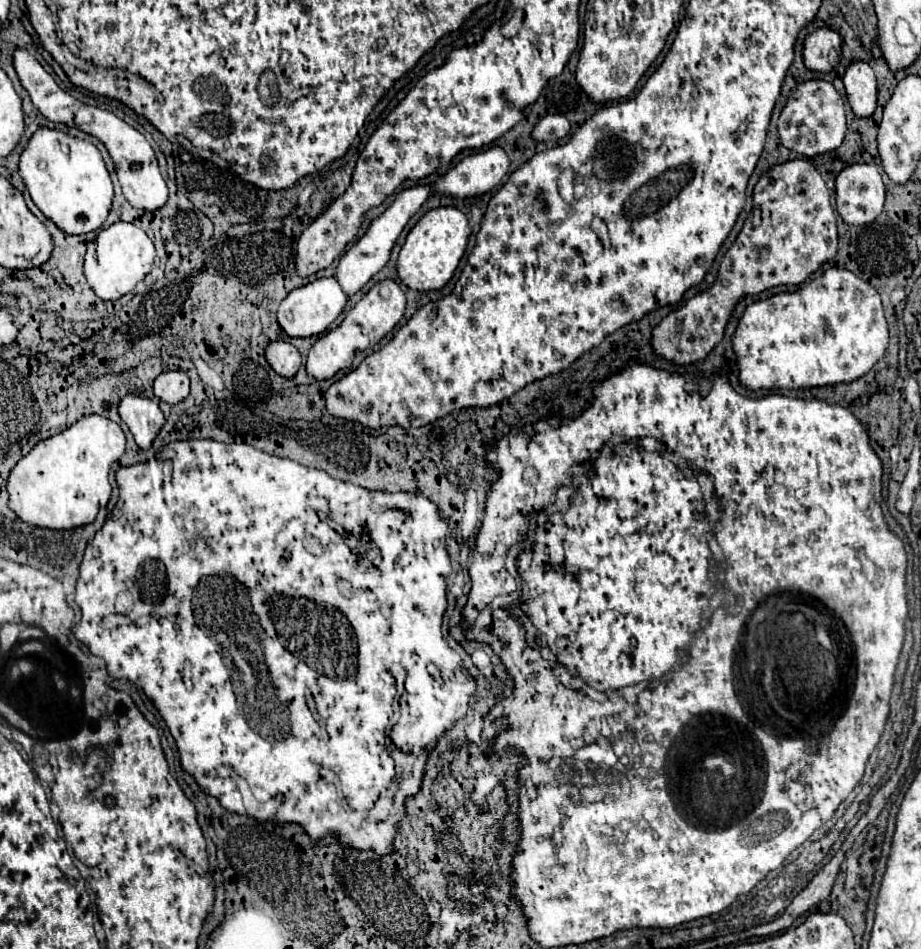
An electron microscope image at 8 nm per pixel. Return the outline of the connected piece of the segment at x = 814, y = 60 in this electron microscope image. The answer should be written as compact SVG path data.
M819 28L805 38L805 66L813 72L831 72L833 66L829 62L831 52L841 54L841 38L831 28Z

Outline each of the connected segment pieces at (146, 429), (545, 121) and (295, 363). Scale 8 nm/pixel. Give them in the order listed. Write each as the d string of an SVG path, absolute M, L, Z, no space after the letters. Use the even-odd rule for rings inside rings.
M127 394L119 404L119 416L129 426L139 448L151 448L155 436L163 428L163 412L155 400Z
M545 116L537 122L537 140L539 142L555 142L559 138L565 138L569 134L571 126L565 116Z
M271 342L265 350L265 358L271 364L271 368L285 378L293 378L301 366L301 354L297 352L295 346L289 342Z

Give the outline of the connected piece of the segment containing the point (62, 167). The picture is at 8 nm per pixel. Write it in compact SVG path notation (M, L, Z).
M39 128L21 152L19 174L35 206L61 232L79 236L103 226L111 210L113 184L99 150L91 142L71 138L59 130Z

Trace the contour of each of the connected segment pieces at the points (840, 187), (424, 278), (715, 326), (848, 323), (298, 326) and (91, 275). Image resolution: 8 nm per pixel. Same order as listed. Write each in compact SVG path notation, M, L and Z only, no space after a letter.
M853 164L836 176L836 210L847 224L873 222L885 198L886 188L874 164Z
M441 206L435 210L429 210L407 234L405 244L401 246L399 260L397 260L397 272L399 278L411 288L411 290L441 290L455 274L459 260L465 254L467 240L471 234L469 220L463 212L459 212L453 206Z
M791 160L791 162L779 164L779 166L767 170L755 186L753 202L755 202L755 208L759 210L761 222L757 226L753 226L751 220L745 222L741 234L737 236L733 246L727 250L727 254L719 266L715 284L709 290L687 300L681 308L673 310L653 330L653 340L651 340L653 348L657 354L665 356L667 360L677 362L677 364L691 364L691 362L703 360L715 348L715 344L723 338L725 326L727 326L739 300L743 300L745 296L761 294L775 286L801 284L807 280L807 276L811 276L815 270L819 270L825 262L835 258L835 254L837 254L837 224L835 224L833 208L831 208L831 198L829 198L823 178L819 176L819 172L815 170L815 166L809 160Z
M829 268L801 290L755 302L741 316L733 336L739 378L751 390L799 390L853 382L883 358L887 344L889 328L877 290L839 268Z
M317 278L293 292L289 292L289 296L281 302L279 306L279 324L283 328L283 332L287 336L293 338L307 338L307 336L315 336L325 332L343 312L347 302L347 296L343 294L341 286L337 284L335 278Z
M117 222L101 230L93 242L93 250L85 252L85 276L91 290L101 300L117 300L133 290L151 270L155 260L155 246L151 238L135 224Z

